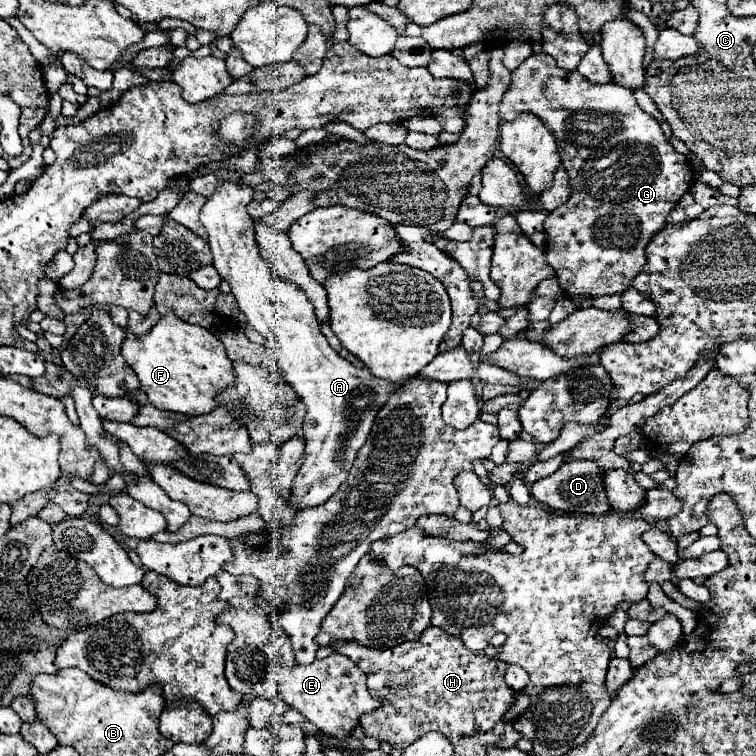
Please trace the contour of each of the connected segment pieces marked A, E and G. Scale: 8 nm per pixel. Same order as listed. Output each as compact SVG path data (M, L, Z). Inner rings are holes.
M224 181L200 211L200 221L208 231L208 243L214 255L214 267L230 283L238 309L246 315L250 327L266 339L266 353L272 355L284 373L284 379L296 391L306 407L304 417L304 463L292 483L288 505L294 511L326 503L346 481L348 471L366 443L378 409L388 393L400 383L390 383L370 375L366 367L354 367L340 357L320 331L312 303L294 283L282 281L272 273L266 259L260 257L254 239L254 221L246 213L254 189L244 183Z
M332 653L324 659L316 659L310 665L280 665L272 667L272 675L278 683L280 697L292 707L298 709L310 723L314 723L320 731L344 739L356 725L364 713L370 713L380 707L374 701L366 687L366 675L344 655Z
M546 53L530 55L512 71L512 83L500 103L500 117L504 121L516 119L522 111L540 117L552 131L562 165L570 175L572 191L568 203L546 213L544 227L548 235L546 263L554 269L562 293L568 297L624 293L646 263L646 245L652 241L652 235L666 227L666 217L694 183L688 157L672 147L658 121L638 107L630 89L614 83L594 85L578 71L562 71Z

